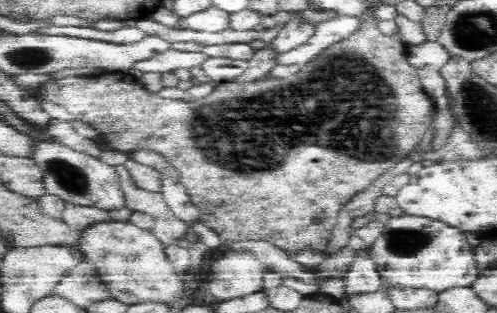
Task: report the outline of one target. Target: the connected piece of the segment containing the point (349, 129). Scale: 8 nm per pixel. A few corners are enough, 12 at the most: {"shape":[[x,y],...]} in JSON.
{"shape":[[378,21],[289,79],[37,89],[183,175],[231,241],[315,251],[434,121]]}

